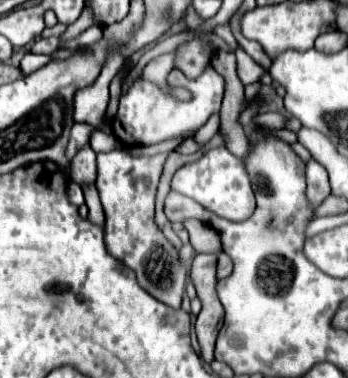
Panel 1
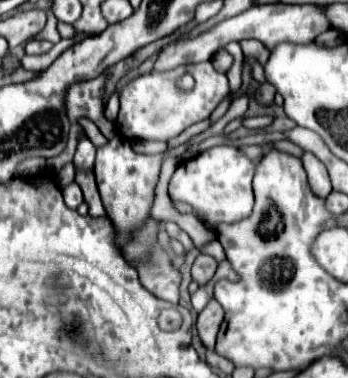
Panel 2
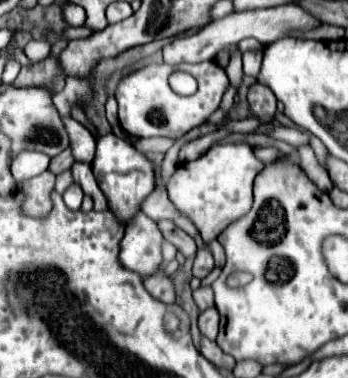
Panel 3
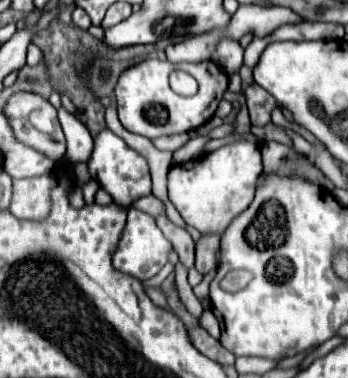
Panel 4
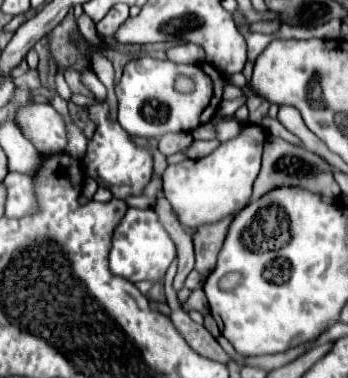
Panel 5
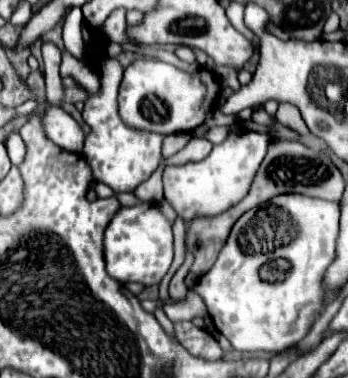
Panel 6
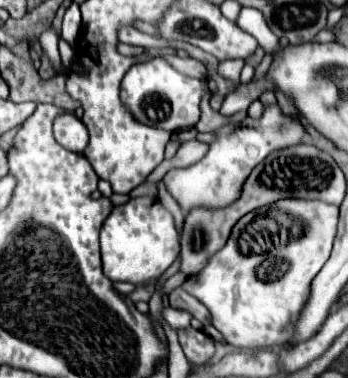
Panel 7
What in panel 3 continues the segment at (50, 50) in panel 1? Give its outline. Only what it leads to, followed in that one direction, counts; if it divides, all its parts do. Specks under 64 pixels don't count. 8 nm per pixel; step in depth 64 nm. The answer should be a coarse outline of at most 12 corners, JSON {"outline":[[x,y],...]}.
{"outline":[[40,40],[26,44],[28,60],[32,64],[48,58],[50,44]]}

